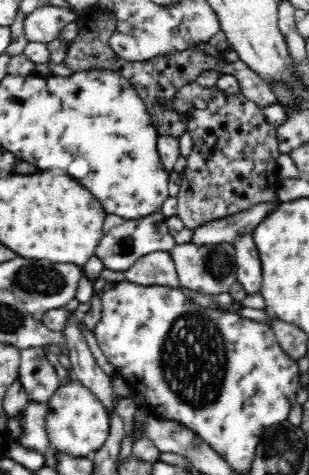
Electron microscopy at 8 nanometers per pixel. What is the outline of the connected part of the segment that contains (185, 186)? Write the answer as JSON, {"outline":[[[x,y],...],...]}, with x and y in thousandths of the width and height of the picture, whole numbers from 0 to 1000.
{"outline":[[[628,171],[576,185],[576,194],[566,198],[563,234],[602,244],[605,291],[625,299],[621,320],[615,320],[615,328],[605,328],[605,347],[586,364],[592,381],[570,415],[576,423],[573,455],[589,461],[599,480],[628,484],[670,472],[683,463],[706,463],[712,459],[764,453],[770,446],[803,444],[825,432],[845,429],[845,425],[880,425],[880,432],[893,432],[896,425],[903,425],[896,389],[906,371],[900,364],[900,349],[893,347],[893,335],[906,328],[903,295],[896,288],[893,265],[864,257],[851,242],[848,225],[825,215],[803,211],[780,194],[744,200],[718,194],[702,179],[693,179],[689,183],[654,183]]]}

